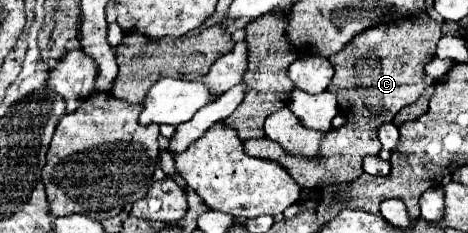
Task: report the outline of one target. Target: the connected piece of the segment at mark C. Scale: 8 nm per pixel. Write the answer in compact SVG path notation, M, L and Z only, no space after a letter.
M426 16L422 22L406 18L406 22L392 22L390 26L372 26L370 30L356 34L338 54L330 56L334 66L334 78L328 86L338 98L340 114L348 120L342 128L332 128L322 140L322 152L314 160L306 160L282 150L270 138L246 140L244 150L250 156L276 160L302 188L320 188L326 184L340 184L356 180L362 170L362 158L378 154L382 144L378 140L378 126L394 120L402 106L416 102L424 88L434 78L424 72L424 64L434 58L436 44L440 40L440 24Z

